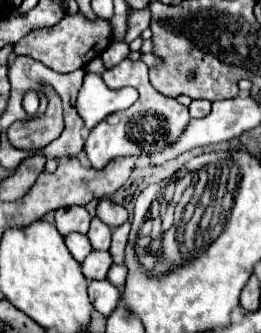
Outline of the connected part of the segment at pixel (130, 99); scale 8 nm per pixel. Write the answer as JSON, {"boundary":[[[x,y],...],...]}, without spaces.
{"boundary":[[[87,73],[83,87],[77,95],[77,113],[85,121],[87,129],[93,129],[107,115],[129,109],[138,99],[138,92],[132,87],[124,87],[119,91],[109,89],[97,73]]]}

